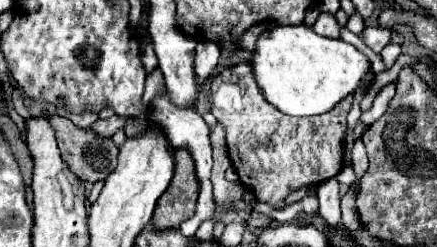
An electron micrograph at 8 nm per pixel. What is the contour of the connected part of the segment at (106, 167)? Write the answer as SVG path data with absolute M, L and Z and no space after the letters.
M48 110L40 112L40 118L48 120L56 132L56 142L62 154L62 160L74 172L82 182L98 182L104 180L114 168L116 168L116 158L118 158L118 148L112 142L112 138L102 138L90 128L76 128L70 120L66 120L60 114L50 114Z

